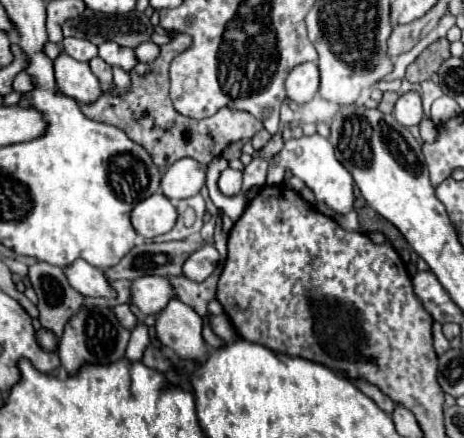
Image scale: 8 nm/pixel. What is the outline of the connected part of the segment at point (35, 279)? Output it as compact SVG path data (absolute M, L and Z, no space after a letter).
M36 263L30 267L30 283L38 295L40 323L50 329L58 339L72 315L82 307L82 295L70 287L60 267L48 263Z

